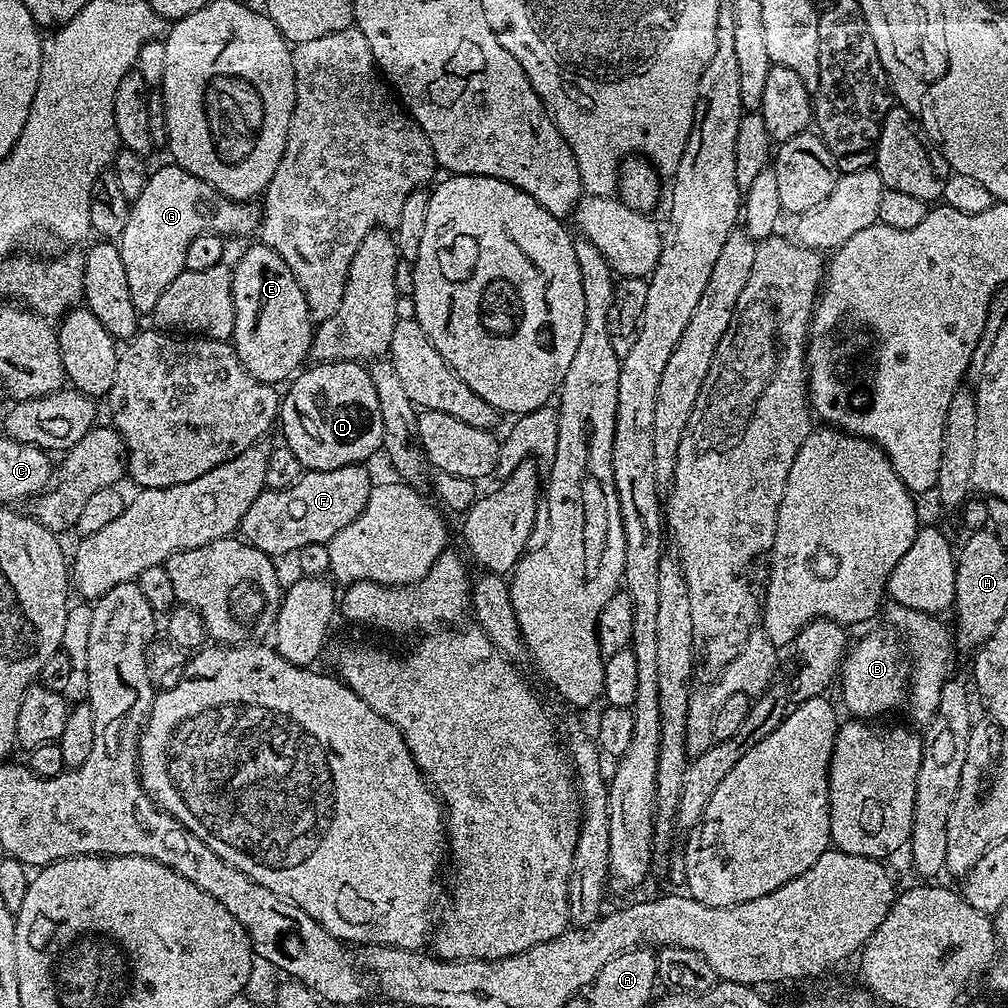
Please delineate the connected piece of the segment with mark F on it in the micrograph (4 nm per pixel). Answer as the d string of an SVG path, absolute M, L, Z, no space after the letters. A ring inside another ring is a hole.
M351 464L325 472L308 470L292 488L261 490L240 522L239 535L273 558L287 552L295 554L310 542L327 544L338 530L350 526L362 514L374 487L374 479L366 469L364 464Z

